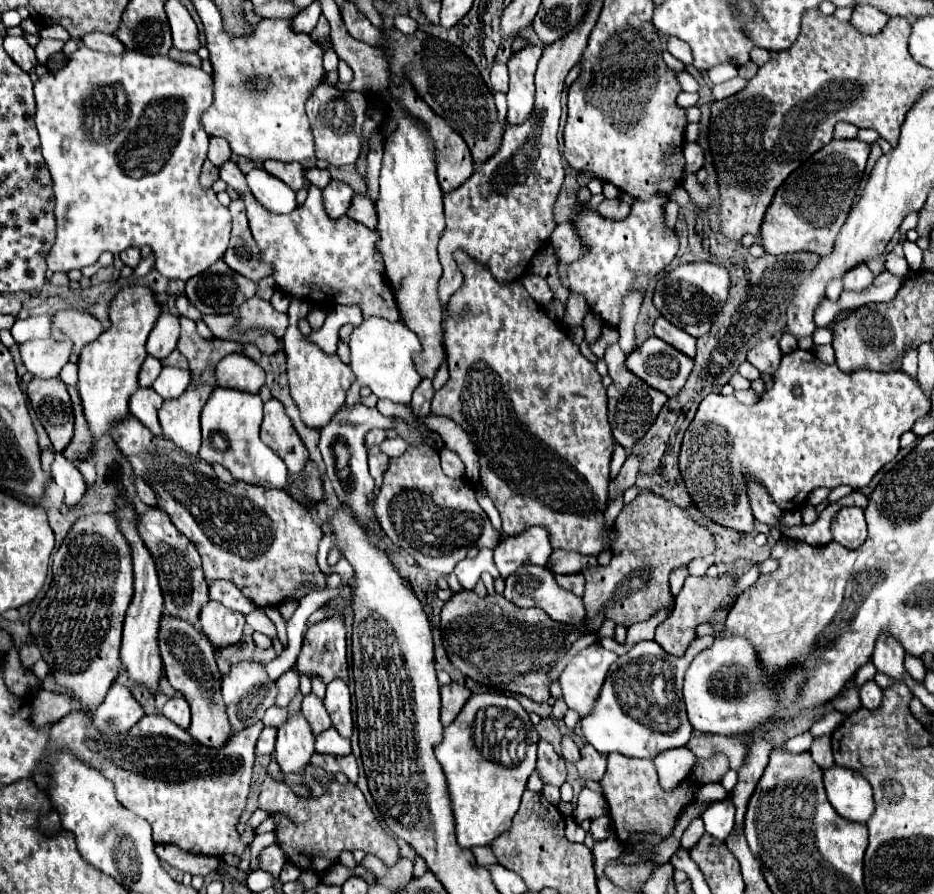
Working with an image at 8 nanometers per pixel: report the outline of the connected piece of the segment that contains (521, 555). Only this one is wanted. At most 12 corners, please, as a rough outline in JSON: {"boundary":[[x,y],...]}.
{"boundary":[[544,527],[506,537],[494,549],[502,577],[526,559],[544,567],[552,553]]}

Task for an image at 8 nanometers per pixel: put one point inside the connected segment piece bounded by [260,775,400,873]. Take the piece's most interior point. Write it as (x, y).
(313, 832)

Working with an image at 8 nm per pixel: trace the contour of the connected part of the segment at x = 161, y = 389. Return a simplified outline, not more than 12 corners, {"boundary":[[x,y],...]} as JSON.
{"boundary":[[162,367],[152,389],[174,399],[192,377],[188,369]]}

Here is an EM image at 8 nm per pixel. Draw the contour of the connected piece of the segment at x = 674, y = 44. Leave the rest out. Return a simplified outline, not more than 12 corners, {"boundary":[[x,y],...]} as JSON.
{"boundary":[[678,37],[668,39],[668,51],[684,65],[692,63],[692,53]]}

